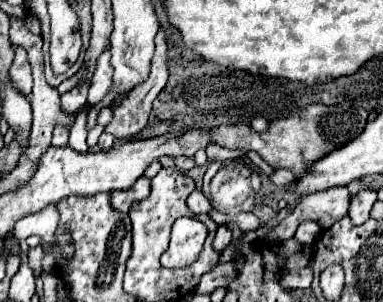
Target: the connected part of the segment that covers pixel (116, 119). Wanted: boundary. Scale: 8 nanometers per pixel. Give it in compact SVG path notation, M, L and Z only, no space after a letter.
M159 31L157 39L155 39L155 55L151 60L149 79L141 87L137 87L137 91L133 91L133 95L127 95L117 107L113 107L113 119L105 127L105 131L115 135L117 139L127 139L127 137L137 135L147 125L151 105L153 105L153 101L155 101L161 89L165 87L165 83L167 83L167 43L165 43L165 33Z

